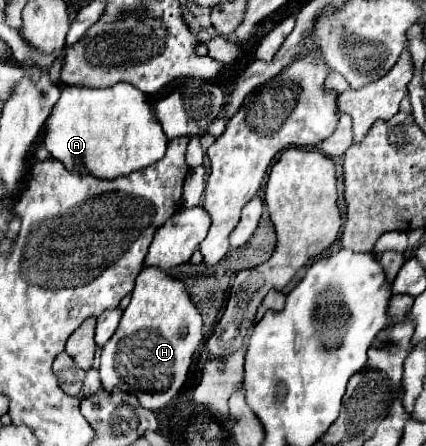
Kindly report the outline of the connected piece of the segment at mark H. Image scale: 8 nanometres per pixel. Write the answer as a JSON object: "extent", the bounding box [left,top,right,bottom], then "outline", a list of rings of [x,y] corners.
{"extent":[102,268,202,410],"outline":[[[144,268],[136,278],[130,304],[122,314],[118,330],[102,348],[102,388],[120,388],[136,394],[140,404],[150,410],[164,408],[184,386],[192,356],[202,342],[202,316],[194,306],[184,282],[168,276],[162,270]]]}

